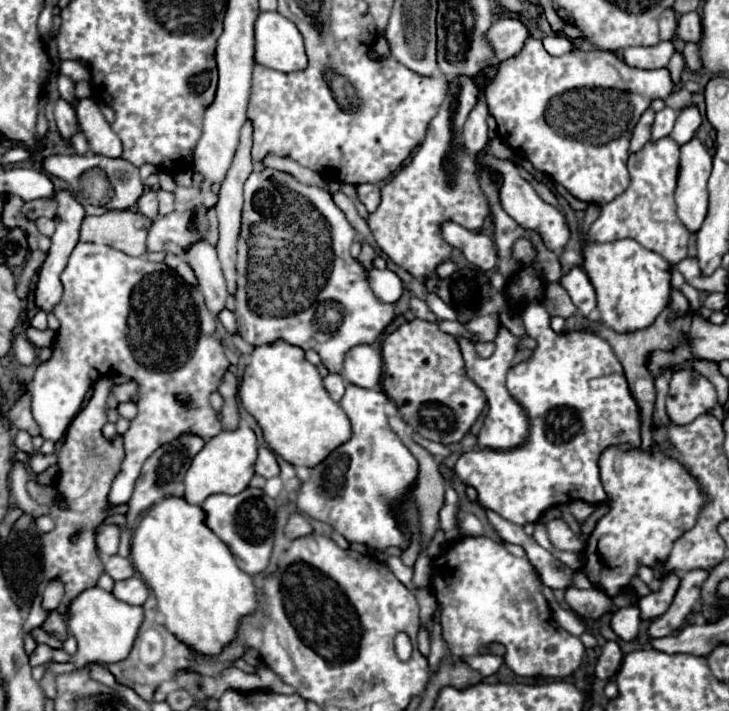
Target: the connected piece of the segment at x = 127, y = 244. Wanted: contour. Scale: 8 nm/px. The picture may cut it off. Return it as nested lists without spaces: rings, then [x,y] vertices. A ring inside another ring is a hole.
[[[109,210],[101,216],[85,216],[79,240],[107,244],[129,256],[143,256],[149,226],[151,220],[139,212]]]

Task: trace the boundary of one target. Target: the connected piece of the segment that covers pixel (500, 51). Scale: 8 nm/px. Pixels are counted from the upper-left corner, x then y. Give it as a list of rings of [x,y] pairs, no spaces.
[[[515,16],[499,18],[497,22],[493,22],[493,26],[489,28],[489,34],[487,34],[487,40],[495,48],[499,62],[517,54],[517,50],[521,50],[521,46],[525,44],[525,38],[529,38],[529,30]]]

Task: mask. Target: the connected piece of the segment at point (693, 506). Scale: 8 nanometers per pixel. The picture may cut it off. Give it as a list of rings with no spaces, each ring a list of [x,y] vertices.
[[[655,444],[651,452],[609,446],[599,456],[599,472],[609,512],[599,518],[593,530],[593,536],[597,536],[597,562],[595,558],[585,558],[581,572],[595,588],[613,598],[631,588],[639,566],[653,568],[655,562],[667,562],[673,542],[695,526],[709,496],[701,492],[699,482],[681,462],[659,452]]]

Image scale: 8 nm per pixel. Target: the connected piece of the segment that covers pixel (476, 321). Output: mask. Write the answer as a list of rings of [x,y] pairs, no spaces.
[[[489,314],[489,316],[477,316],[473,318],[473,322],[467,322],[467,328],[475,334],[479,334],[479,340],[487,342],[487,340],[495,340],[497,332],[499,332],[499,314]]]

